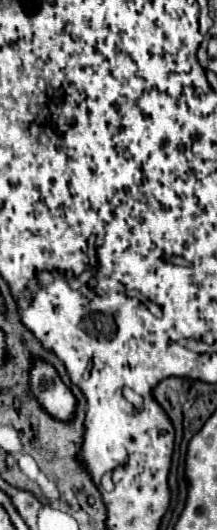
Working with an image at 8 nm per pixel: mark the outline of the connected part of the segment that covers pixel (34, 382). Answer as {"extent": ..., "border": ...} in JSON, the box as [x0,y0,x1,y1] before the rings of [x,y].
{"extent":[30,362,76,420],"border":[[[34,362],[30,370],[30,388],[50,416],[58,420],[72,420],[76,398],[62,384],[62,380],[50,364]]]}

